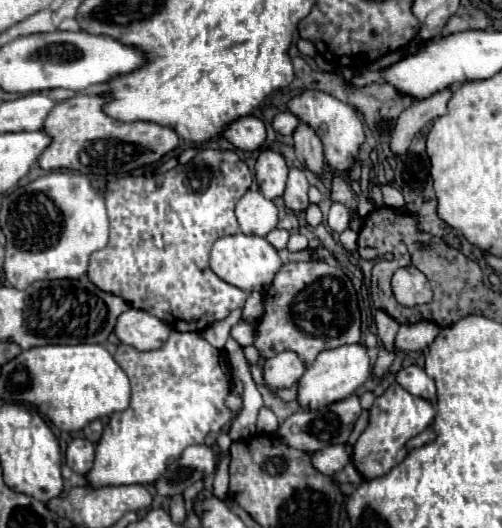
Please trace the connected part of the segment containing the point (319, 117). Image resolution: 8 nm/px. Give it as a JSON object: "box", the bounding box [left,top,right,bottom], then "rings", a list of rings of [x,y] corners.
{"box":[288,90,366,232],"rings":[[[306,90],[306,92],[302,92],[300,96],[294,96],[294,98],[288,102],[288,110],[290,110],[292,114],[296,114],[304,124],[310,124],[312,130],[316,130],[318,138],[322,140],[324,156],[326,156],[328,164],[332,166],[332,170],[334,171],[332,194],[330,194],[330,198],[332,198],[334,202],[340,202],[340,204],[344,204],[344,206],[348,206],[348,208],[352,210],[352,214],[354,214],[354,218],[352,218],[352,230],[360,232],[360,222],[362,222],[362,218],[356,214],[356,204],[358,204],[358,200],[356,200],[354,192],[352,192],[351,187],[349,187],[349,183],[345,180],[344,173],[352,166],[352,162],[356,160],[360,146],[366,142],[366,134],[364,134],[362,120],[358,118],[358,114],[356,114],[356,110],[354,110],[352,106],[348,106],[348,104],[344,104],[344,102],[340,102],[340,100],[336,100],[336,98],[328,96],[328,94],[324,94],[324,92],[320,92],[320,90]]]}

